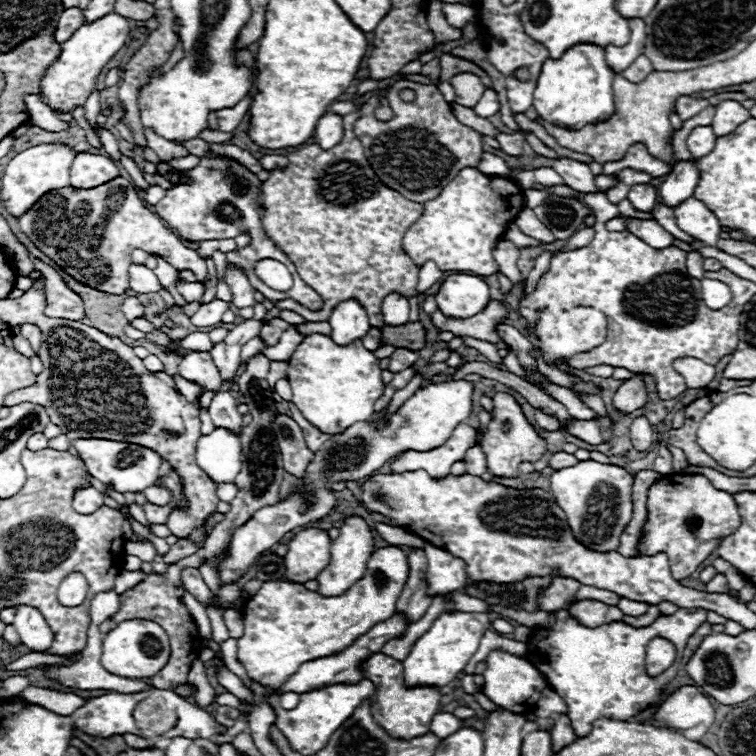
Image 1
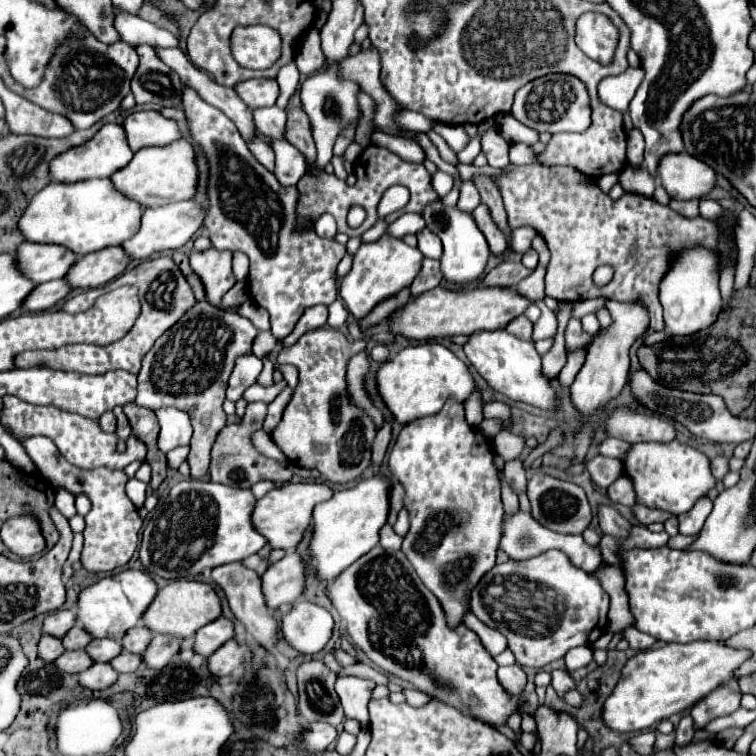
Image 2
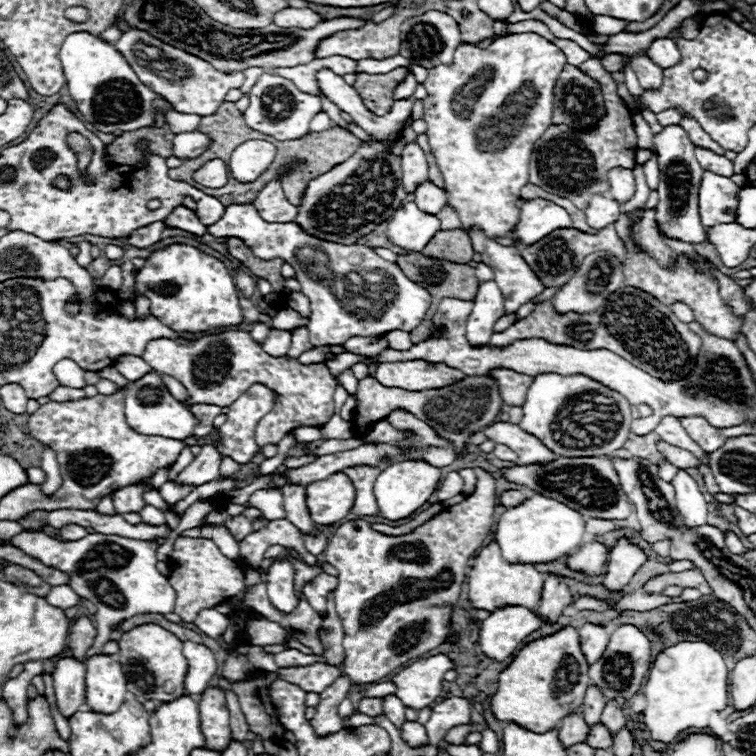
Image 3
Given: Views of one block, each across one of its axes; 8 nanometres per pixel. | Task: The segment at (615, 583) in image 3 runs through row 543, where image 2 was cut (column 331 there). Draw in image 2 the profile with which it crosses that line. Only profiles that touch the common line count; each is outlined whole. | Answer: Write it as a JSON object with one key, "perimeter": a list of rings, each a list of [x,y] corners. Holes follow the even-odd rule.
{"perimeter":[[[298,600],[280,620],[282,638],[302,654],[320,652],[330,640],[334,620],[328,610],[308,600]]]}

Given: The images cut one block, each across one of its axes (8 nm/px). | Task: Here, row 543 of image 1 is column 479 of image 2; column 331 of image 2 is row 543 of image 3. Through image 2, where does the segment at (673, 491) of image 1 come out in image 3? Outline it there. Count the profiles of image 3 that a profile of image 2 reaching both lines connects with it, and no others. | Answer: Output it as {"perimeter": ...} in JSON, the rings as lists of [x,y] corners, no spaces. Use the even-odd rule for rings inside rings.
{"perimeter":[[[586,542],[568,558],[568,568],[582,570],[588,576],[596,576],[602,572],[606,560],[608,560],[606,546],[602,546],[600,542]]]}

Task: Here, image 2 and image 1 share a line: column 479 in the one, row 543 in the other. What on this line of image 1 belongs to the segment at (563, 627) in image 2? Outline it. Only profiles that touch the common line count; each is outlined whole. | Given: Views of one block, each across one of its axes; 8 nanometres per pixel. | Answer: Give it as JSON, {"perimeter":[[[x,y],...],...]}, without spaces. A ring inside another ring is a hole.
{"perimeter":[[[580,460],[576,466],[556,470],[550,476],[550,490],[554,492],[554,498],[558,498],[558,506],[566,510],[574,536],[592,550],[618,548],[618,538],[632,516],[630,488],[632,476],[622,466],[600,464],[594,460]]]}

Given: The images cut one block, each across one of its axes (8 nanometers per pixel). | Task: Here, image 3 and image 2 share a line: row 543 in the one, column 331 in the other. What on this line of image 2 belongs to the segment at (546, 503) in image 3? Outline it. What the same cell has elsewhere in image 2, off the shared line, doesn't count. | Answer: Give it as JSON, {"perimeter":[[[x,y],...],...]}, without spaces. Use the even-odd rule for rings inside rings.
{"perimeter":[[[372,476],[358,482],[354,488],[336,492],[330,500],[314,508],[314,532],[308,552],[314,560],[314,572],[318,580],[336,580],[342,570],[346,570],[378,544],[378,530],[388,518],[388,484],[390,482],[386,478]]]}

